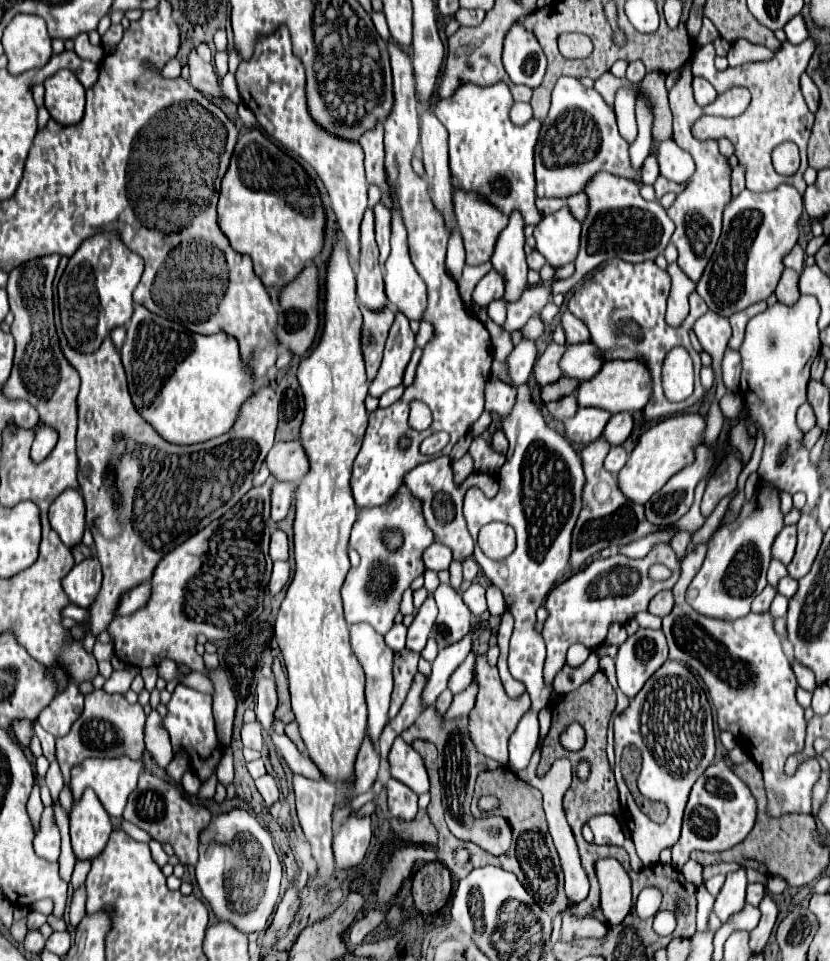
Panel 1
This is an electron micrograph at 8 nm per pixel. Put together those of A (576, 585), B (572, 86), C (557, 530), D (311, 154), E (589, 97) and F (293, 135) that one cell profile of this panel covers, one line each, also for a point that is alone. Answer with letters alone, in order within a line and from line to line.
A
B E
C
D F

